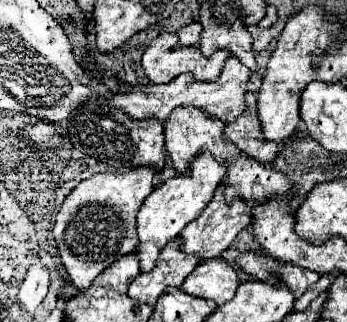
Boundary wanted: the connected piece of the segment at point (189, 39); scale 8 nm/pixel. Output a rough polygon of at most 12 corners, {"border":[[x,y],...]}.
{"border":[[194,23],[178,31],[182,45],[196,45],[200,41],[202,25]]}

